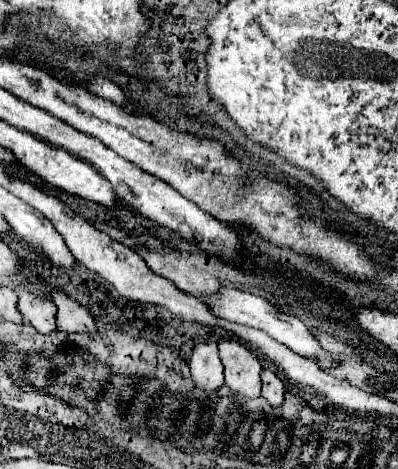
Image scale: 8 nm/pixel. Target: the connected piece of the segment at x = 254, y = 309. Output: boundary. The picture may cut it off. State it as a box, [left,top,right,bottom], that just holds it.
[204,286,340,370]

